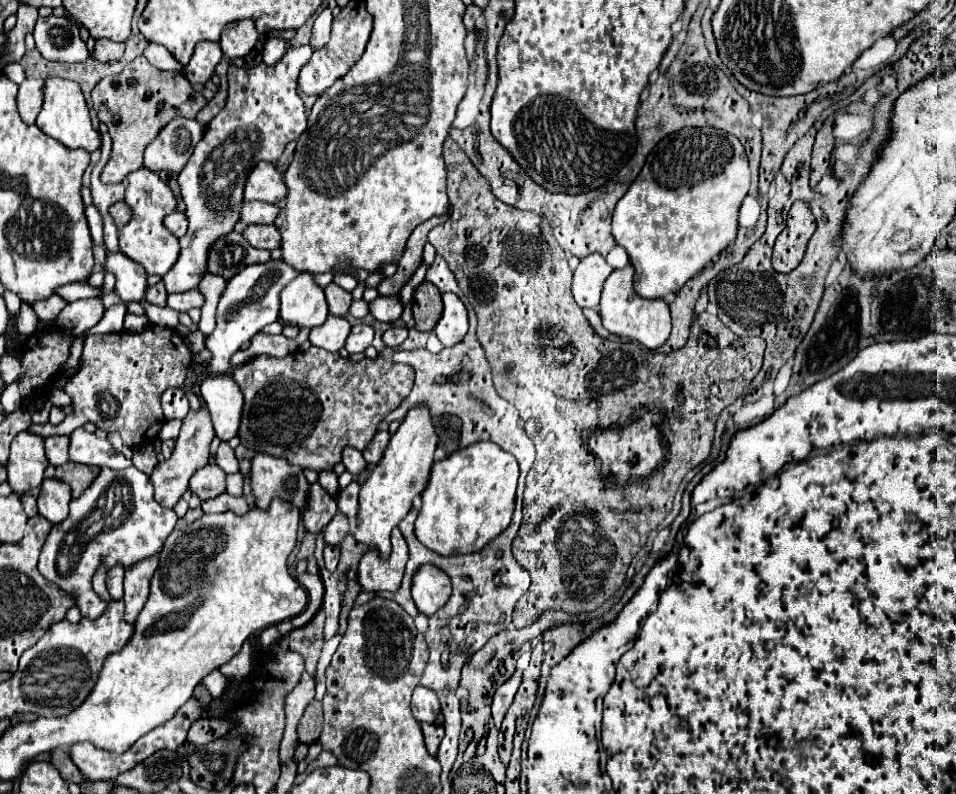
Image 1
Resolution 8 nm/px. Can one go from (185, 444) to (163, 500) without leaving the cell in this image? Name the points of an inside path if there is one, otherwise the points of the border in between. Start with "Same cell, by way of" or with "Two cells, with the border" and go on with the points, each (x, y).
Same cell, by way of (179, 485)

